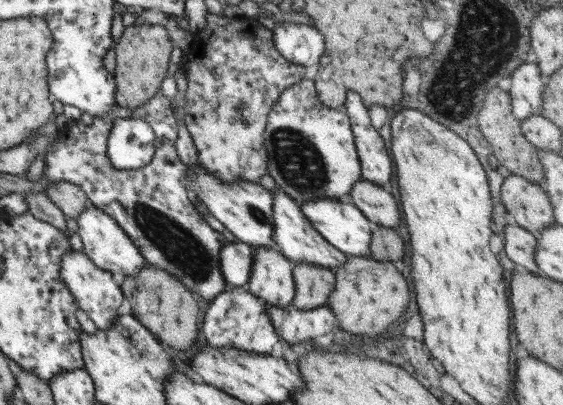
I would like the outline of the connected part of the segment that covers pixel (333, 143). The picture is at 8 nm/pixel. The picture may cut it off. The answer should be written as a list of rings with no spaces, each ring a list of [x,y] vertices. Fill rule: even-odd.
[[[301,78],[287,88],[269,110],[262,135],[267,157],[266,174],[298,205],[317,197],[346,199],[353,183],[362,179],[348,117],[341,108],[331,109],[321,104],[313,80]]]

